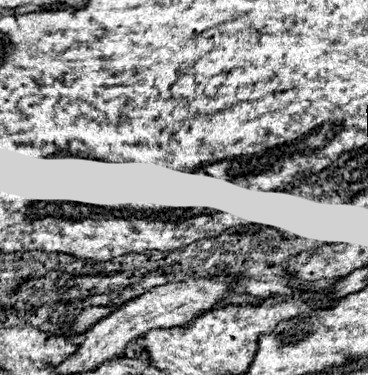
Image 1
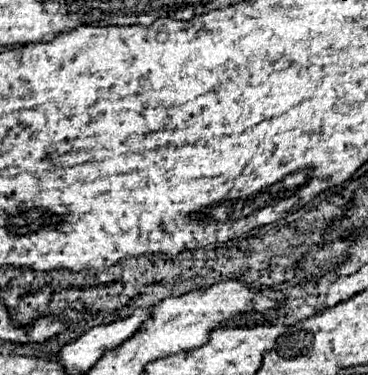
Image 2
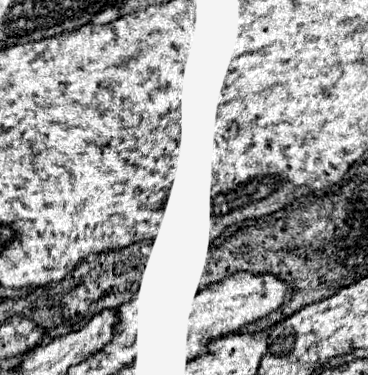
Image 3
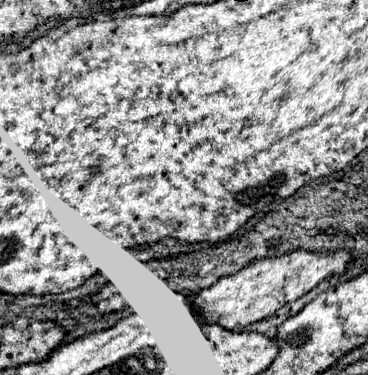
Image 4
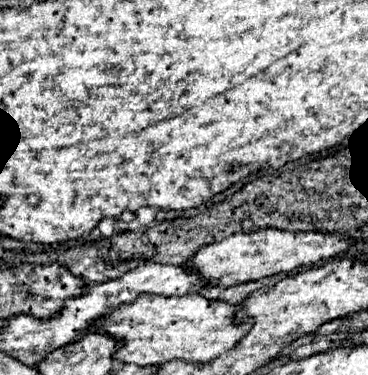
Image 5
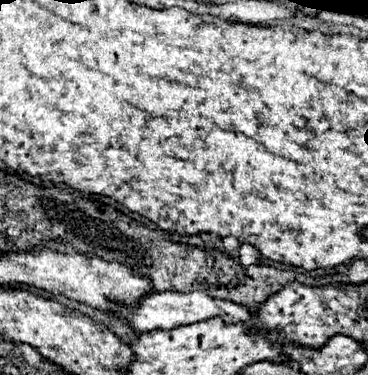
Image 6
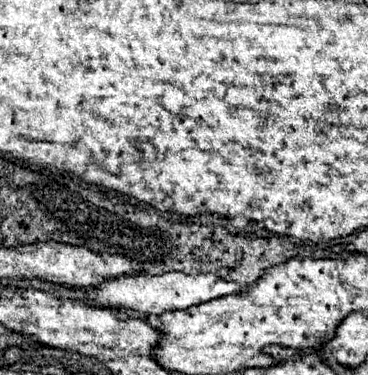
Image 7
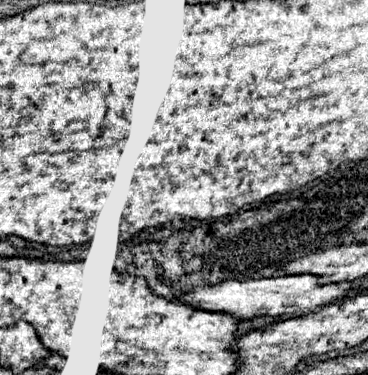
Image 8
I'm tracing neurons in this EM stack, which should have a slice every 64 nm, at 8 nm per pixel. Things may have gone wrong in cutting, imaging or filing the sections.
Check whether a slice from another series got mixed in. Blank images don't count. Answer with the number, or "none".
none

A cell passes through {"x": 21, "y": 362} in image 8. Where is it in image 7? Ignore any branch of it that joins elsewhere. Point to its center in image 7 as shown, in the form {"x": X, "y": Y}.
{"x": 355, "y": 337}

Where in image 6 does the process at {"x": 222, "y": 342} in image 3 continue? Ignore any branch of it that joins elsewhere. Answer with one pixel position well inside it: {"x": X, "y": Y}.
{"x": 205, "y": 358}

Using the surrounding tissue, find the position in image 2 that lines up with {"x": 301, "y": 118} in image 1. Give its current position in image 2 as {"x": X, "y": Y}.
{"x": 285, "y": 161}

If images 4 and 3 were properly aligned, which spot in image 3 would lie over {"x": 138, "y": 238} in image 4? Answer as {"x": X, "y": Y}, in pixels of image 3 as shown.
{"x": 87, "y": 246}

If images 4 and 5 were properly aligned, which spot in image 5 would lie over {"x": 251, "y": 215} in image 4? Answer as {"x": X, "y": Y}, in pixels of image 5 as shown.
{"x": 231, "y": 188}

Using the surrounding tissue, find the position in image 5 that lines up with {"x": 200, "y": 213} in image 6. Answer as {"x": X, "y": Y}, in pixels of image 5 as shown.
{"x": 155, "y": 186}

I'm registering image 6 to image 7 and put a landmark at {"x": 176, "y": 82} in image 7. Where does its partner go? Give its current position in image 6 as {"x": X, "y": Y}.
{"x": 183, "y": 97}

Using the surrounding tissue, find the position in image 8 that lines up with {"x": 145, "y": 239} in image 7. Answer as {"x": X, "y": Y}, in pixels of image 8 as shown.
{"x": 254, "y": 244}

